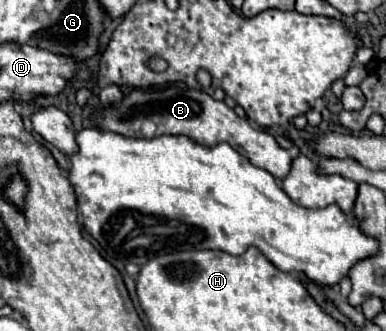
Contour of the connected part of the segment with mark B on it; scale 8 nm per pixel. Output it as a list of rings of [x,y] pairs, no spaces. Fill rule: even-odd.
[[[166,87],[166,89],[146,89],[146,91],[132,91],[126,95],[120,103],[110,109],[98,109],[98,113],[92,115],[92,119],[106,131],[124,135],[124,137],[142,137],[140,125],[146,119],[152,119],[156,123],[156,135],[188,135],[194,143],[200,143],[204,147],[214,147],[216,143],[228,143],[230,147],[236,147],[240,155],[248,157],[256,167],[264,167],[270,171],[276,179],[284,179],[292,167],[292,161],[300,155],[296,147],[284,149],[278,145],[278,141],[260,129],[250,127],[246,119],[240,119],[230,107],[224,105],[224,101],[214,101],[204,91],[192,91],[192,89],[178,89],[178,87]]]

